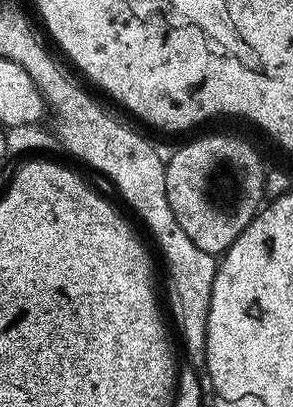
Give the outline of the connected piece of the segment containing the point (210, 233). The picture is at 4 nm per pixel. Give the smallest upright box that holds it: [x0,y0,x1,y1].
[165,136,267,257]

